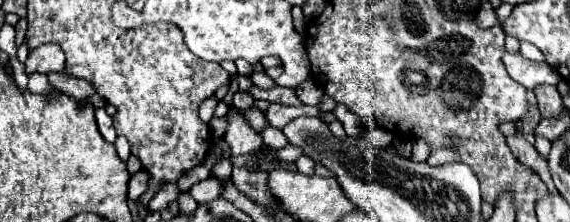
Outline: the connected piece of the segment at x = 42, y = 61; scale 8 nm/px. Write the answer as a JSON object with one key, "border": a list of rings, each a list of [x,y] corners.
{"border":[[[55,43],[35,47],[29,53],[29,57],[25,61],[25,67],[27,67],[27,73],[33,73],[33,71],[39,71],[43,74],[51,71],[61,72],[65,68],[65,53]]]}

